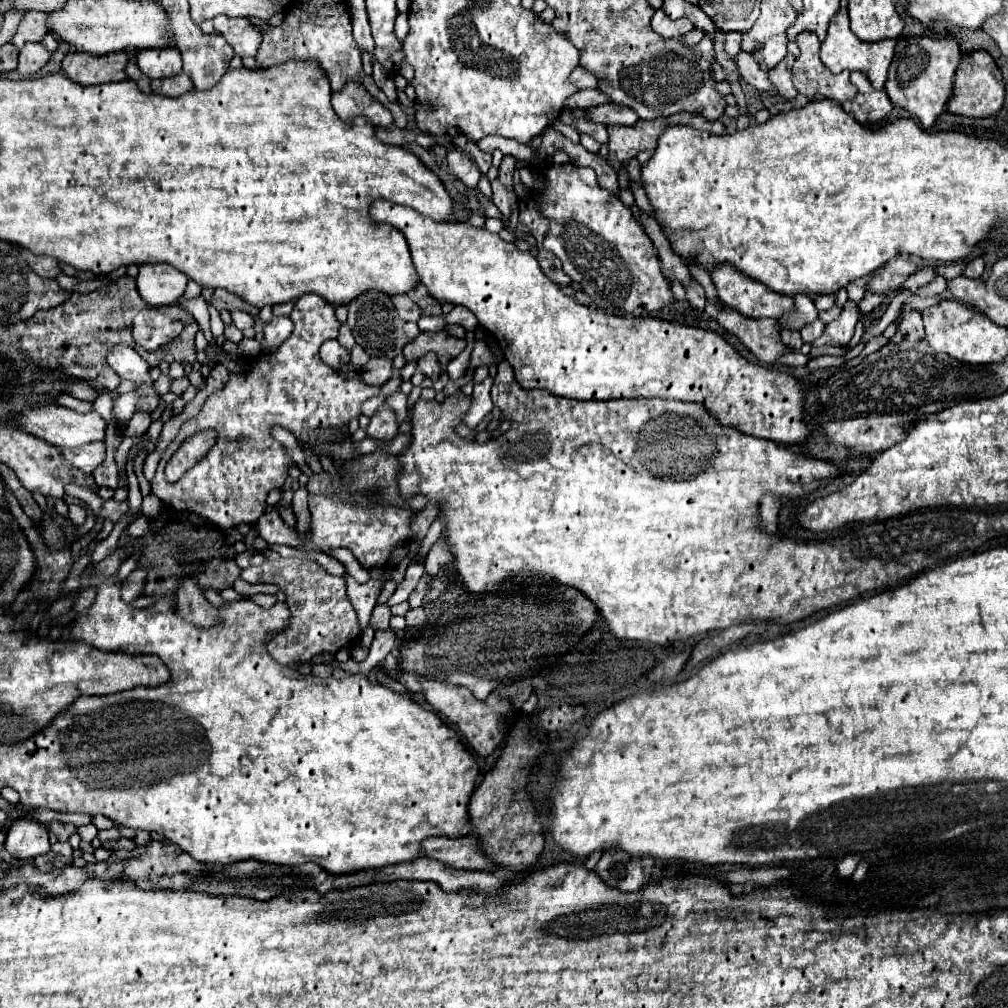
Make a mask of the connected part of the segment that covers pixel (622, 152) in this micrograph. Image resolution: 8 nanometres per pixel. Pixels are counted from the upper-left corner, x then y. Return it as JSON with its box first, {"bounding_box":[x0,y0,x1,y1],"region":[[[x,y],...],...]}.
{"bounding_box":[608,118,662,172],"region":[[[656,118],[652,122],[638,120],[634,126],[608,126],[608,164],[618,172],[626,168],[632,158],[642,150],[654,152],[656,140],[662,134],[662,120]]]}

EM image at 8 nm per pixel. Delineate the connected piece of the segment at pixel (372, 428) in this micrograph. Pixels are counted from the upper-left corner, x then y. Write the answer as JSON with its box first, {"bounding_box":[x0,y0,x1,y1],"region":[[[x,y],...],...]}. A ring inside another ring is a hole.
{"bounding_box":[366,404,398,442],"region":[[[388,404],[378,406],[374,416],[370,418],[366,434],[368,434],[368,438],[378,440],[378,442],[390,442],[398,434],[396,414],[394,414],[394,410]]]}

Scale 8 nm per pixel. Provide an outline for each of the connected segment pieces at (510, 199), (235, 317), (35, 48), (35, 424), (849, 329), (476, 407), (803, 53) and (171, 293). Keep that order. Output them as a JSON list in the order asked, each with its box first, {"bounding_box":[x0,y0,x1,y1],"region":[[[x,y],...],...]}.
[{"bounding_box":[492,180,516,218],"region":[[[494,180],[494,182],[492,182],[492,192],[494,192],[494,204],[496,204],[498,210],[508,218],[512,206],[516,204],[516,192],[514,192],[514,188],[512,188],[512,186],[508,188],[508,186],[504,186],[500,180]]]},{"bounding_box":[232,310,254,330],"region":[[[232,310],[232,322],[238,330],[244,330],[244,328],[252,328],[254,326],[254,318],[250,314],[244,314],[240,310]]]},{"bounding_box":[16,42,52,76],"region":[[[28,42],[20,50],[20,64],[18,64],[16,72],[22,76],[32,76],[48,64],[50,56],[52,56],[52,52],[48,52],[40,42]]]},{"bounding_box":[20,404,106,448],"region":[[[44,404],[34,410],[26,410],[26,414],[20,418],[20,424],[24,430],[32,436],[42,438],[48,444],[60,446],[60,448],[78,448],[90,442],[100,442],[106,436],[106,420],[98,412],[88,412],[88,414],[78,414],[70,408],[58,406],[58,404]]]},{"bounding_box":[814,300,862,346],"region":[[[848,300],[848,302],[842,306],[840,316],[838,316],[834,322],[826,324],[824,334],[822,334],[814,344],[816,344],[816,346],[824,346],[824,344],[828,344],[828,342],[838,342],[838,344],[846,346],[846,344],[850,342],[850,338],[854,336],[854,328],[856,328],[856,322],[860,320],[860,316],[862,316],[862,312],[860,312],[858,304],[852,302],[852,300]]]},{"bounding_box":[464,378,494,428],"region":[[[486,378],[482,384],[474,386],[474,402],[464,418],[464,424],[470,428],[476,428],[484,420],[484,416],[492,410],[494,404],[490,400],[490,388],[492,388],[492,378]]]},{"bounding_box":[792,32,856,102],"region":[[[800,32],[796,36],[796,44],[800,48],[800,56],[792,66],[794,86],[808,100],[834,100],[844,102],[856,96],[856,86],[848,80],[850,72],[844,70],[840,74],[832,74],[820,60],[820,40],[812,32]]]},{"bounding_box":[136,264,188,306],"region":[[[168,264],[140,266],[136,276],[138,292],[150,306],[170,306],[186,290],[188,276]]]}]

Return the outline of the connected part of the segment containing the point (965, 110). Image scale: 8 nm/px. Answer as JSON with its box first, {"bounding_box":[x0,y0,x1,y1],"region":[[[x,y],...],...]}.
{"bounding_box":[948,50,1004,118],"region":[[[976,50],[972,54],[966,54],[956,70],[954,78],[954,90],[952,98],[948,100],[948,108],[954,114],[962,116],[976,116],[976,118],[986,118],[996,114],[1004,104],[1004,82],[998,66],[994,64],[992,56],[984,50]]]}

